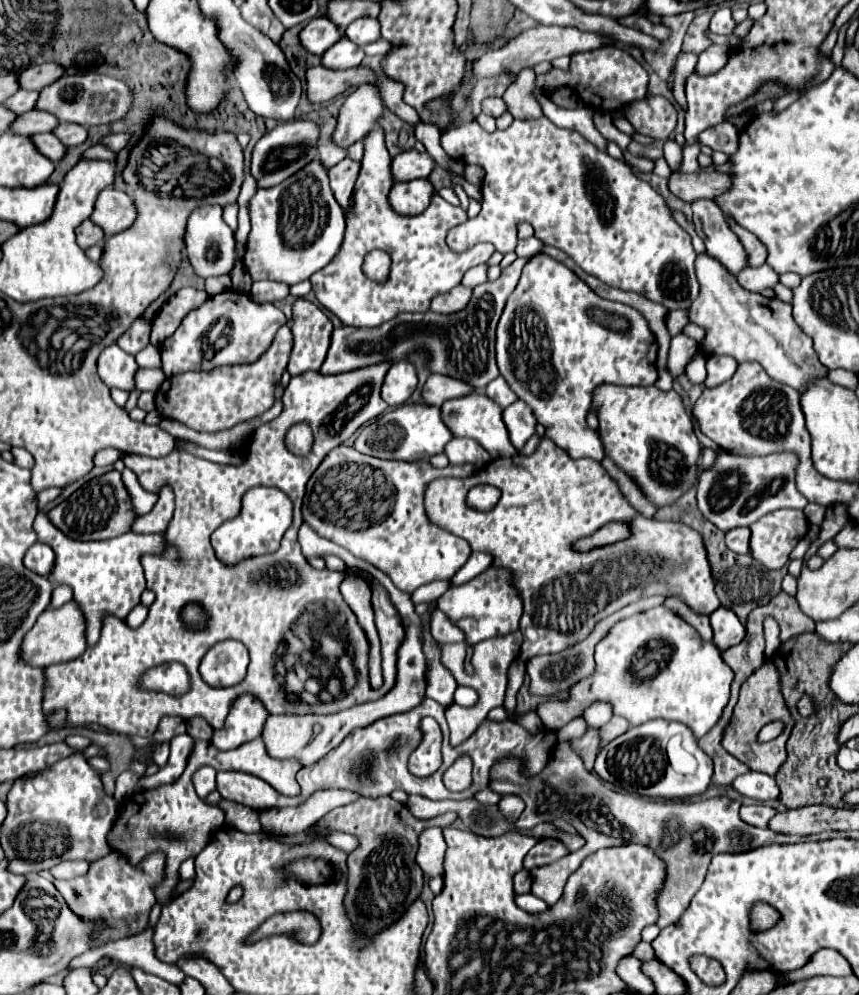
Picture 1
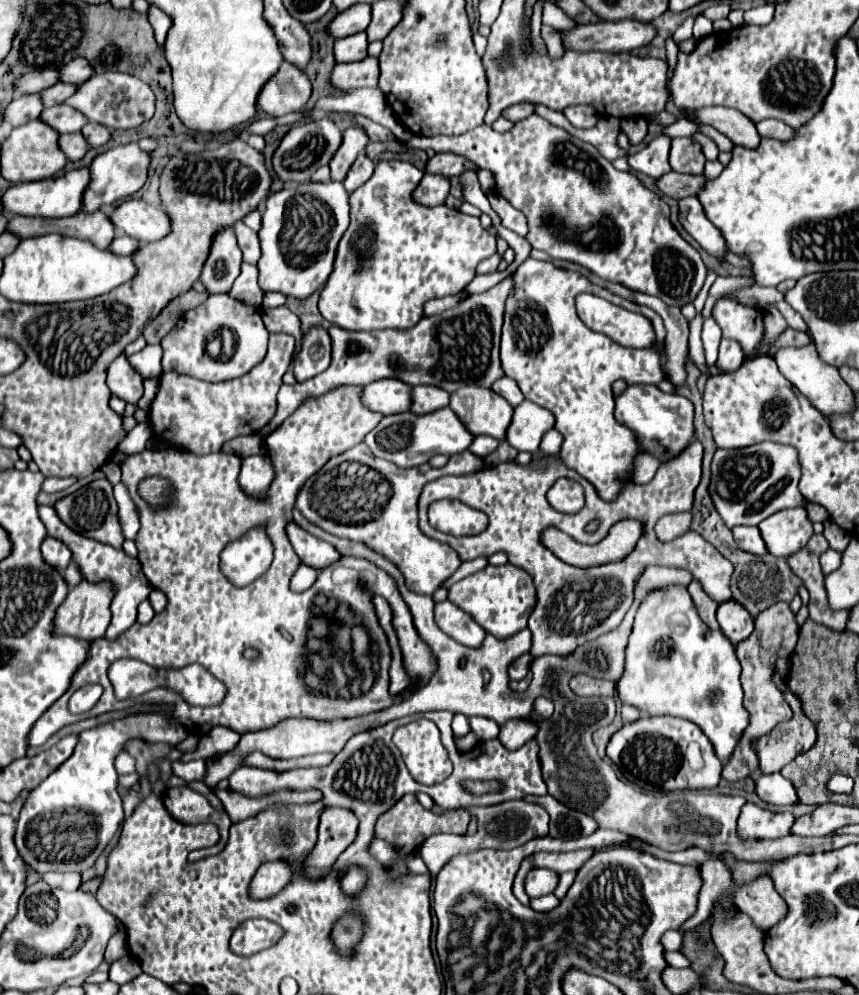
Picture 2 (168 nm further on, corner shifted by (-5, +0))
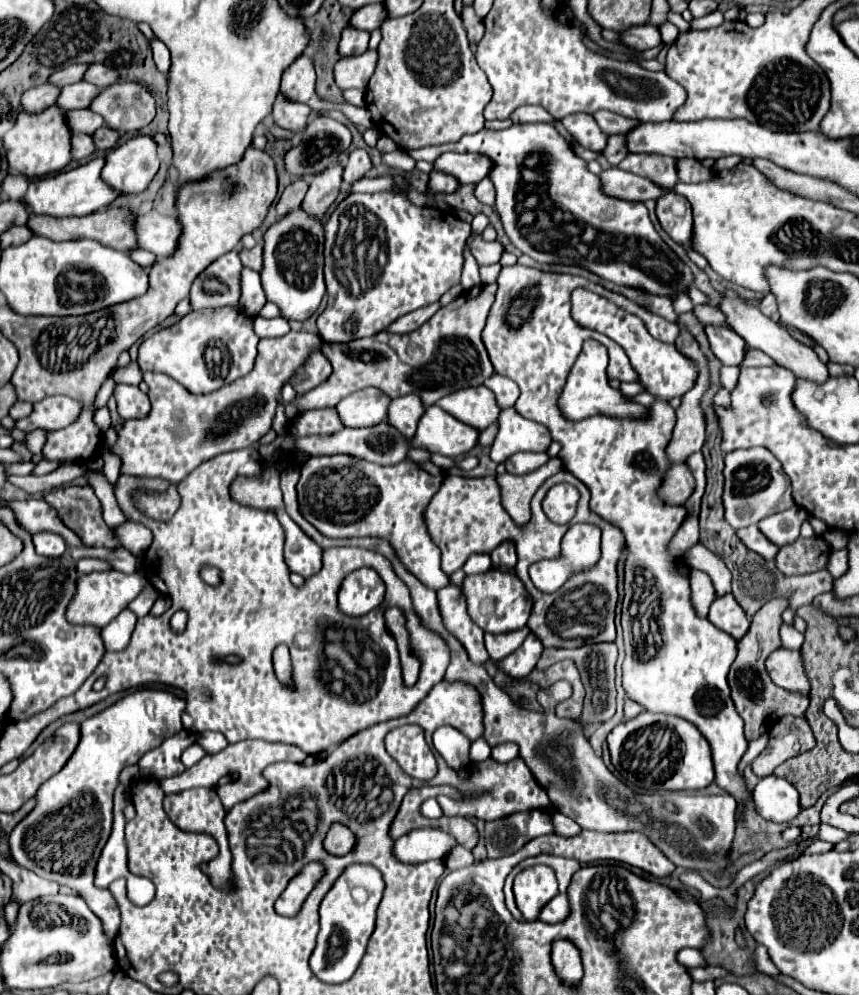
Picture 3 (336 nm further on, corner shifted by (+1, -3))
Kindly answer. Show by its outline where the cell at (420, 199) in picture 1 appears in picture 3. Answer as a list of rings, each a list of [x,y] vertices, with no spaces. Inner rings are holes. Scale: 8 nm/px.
[[[432,172],[428,180],[428,194],[450,194],[458,188],[458,180],[454,176],[448,176],[444,172]]]

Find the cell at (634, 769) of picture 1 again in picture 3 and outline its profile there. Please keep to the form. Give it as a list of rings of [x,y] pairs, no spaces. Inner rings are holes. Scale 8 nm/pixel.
[[[642,712],[632,720],[622,720],[608,734],[608,750],[616,772],[638,792],[656,790],[700,790],[714,782],[710,744],[688,720]]]

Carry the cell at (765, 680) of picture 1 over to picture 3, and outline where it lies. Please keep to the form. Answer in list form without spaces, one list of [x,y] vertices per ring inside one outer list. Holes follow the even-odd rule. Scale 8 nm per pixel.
[[[786,716],[770,728],[770,740],[760,756],[752,762],[752,770],[756,776],[764,778],[774,772],[776,766],[794,758],[802,752],[808,752],[816,746],[814,734],[804,718]]]

